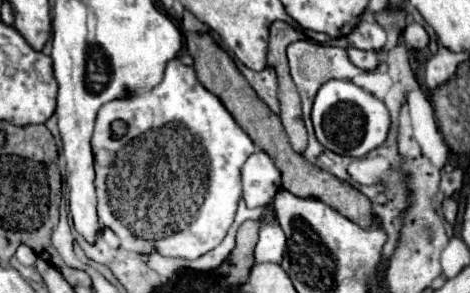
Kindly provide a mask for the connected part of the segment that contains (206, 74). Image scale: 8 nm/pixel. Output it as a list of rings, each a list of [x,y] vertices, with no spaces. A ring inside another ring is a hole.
[[[185,33],[185,47],[187,47],[187,53],[195,59],[193,67],[195,67],[197,79],[203,83],[203,87],[219,97],[219,101],[233,115],[237,125],[251,137],[251,141],[261,151],[265,151],[271,157],[271,161],[275,163],[275,167],[279,169],[279,173],[283,177],[283,189],[287,189],[289,193],[293,193],[297,197],[313,197],[313,199],[325,201],[325,205],[339,211],[343,217],[351,219],[353,223],[361,225],[363,229],[373,227],[371,201],[361,191],[353,189],[349,183],[343,183],[335,175],[311,165],[309,161],[305,161],[303,155],[293,153],[287,133],[281,125],[281,119],[275,113],[271,113],[271,109],[257,97],[257,93],[251,89],[251,85],[241,75],[241,71],[235,67],[233,59],[213,41],[211,35]]]

